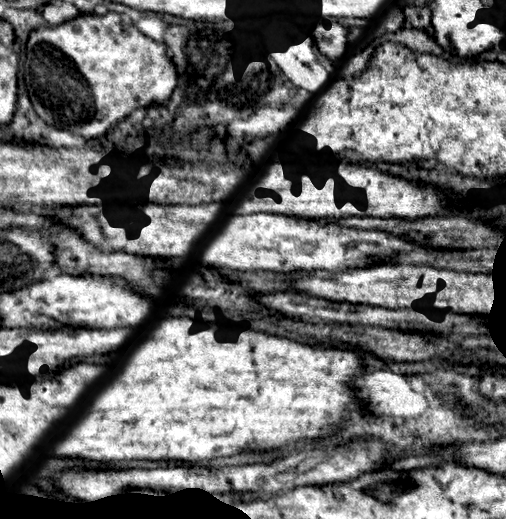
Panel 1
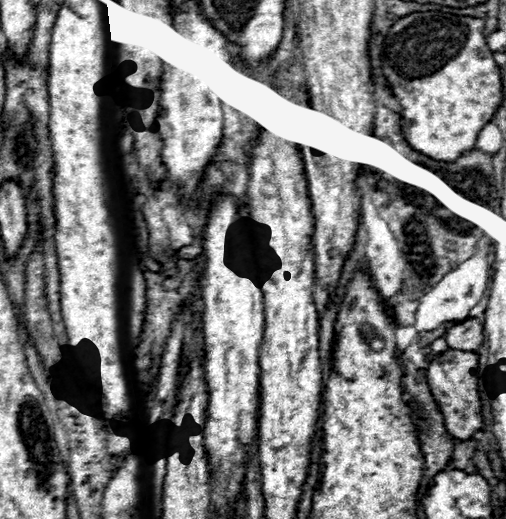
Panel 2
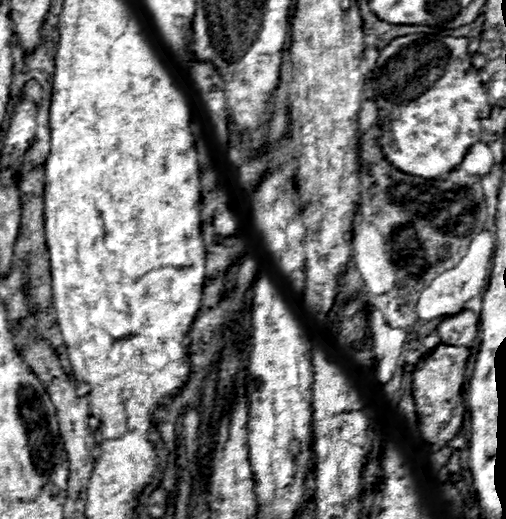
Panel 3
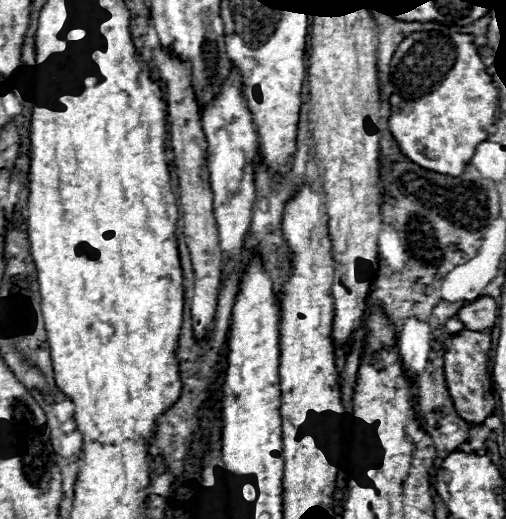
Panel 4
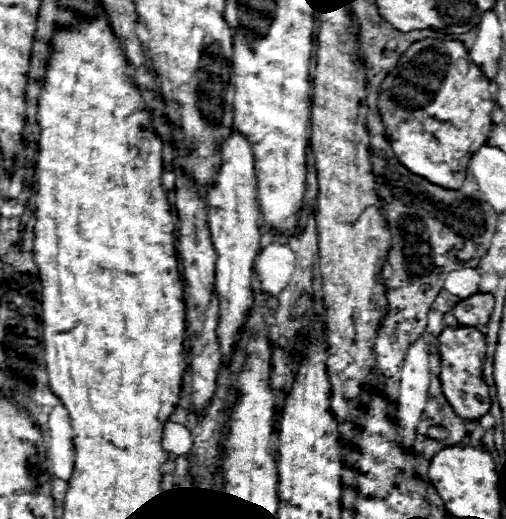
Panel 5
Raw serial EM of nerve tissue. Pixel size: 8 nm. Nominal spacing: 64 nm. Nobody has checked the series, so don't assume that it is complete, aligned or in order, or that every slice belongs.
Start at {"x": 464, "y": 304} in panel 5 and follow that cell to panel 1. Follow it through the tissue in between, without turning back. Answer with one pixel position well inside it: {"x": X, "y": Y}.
{"x": 330, "y": 37}

